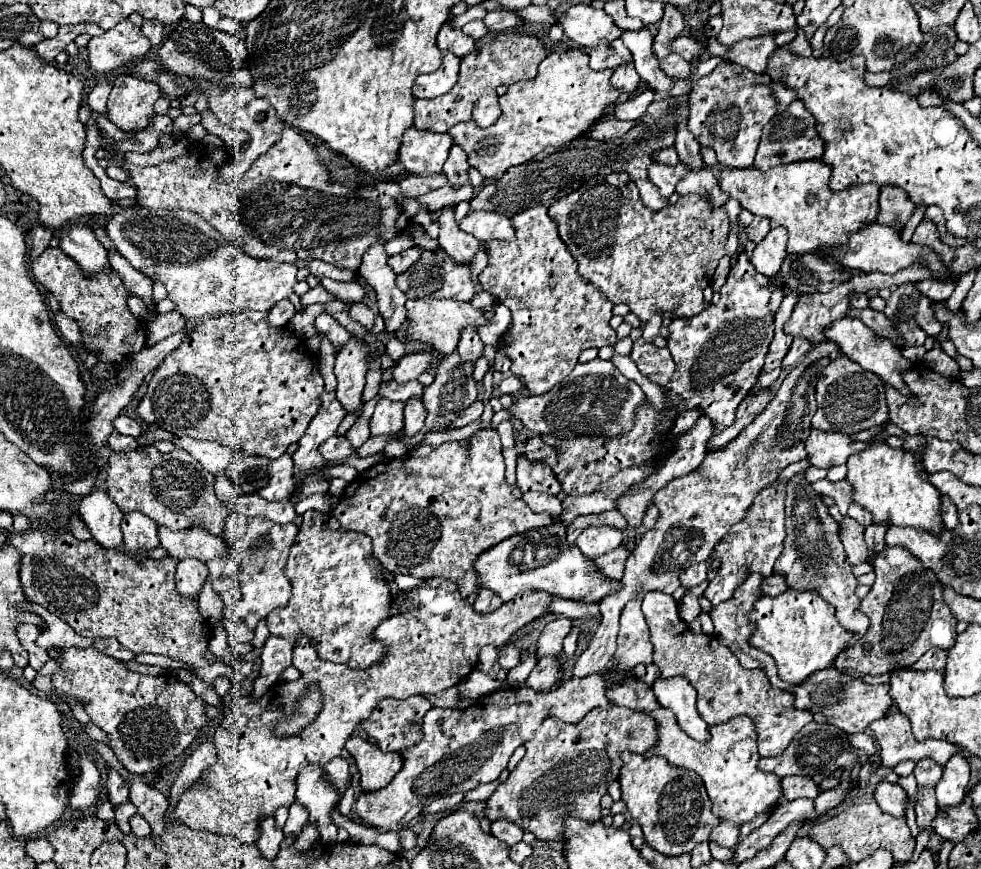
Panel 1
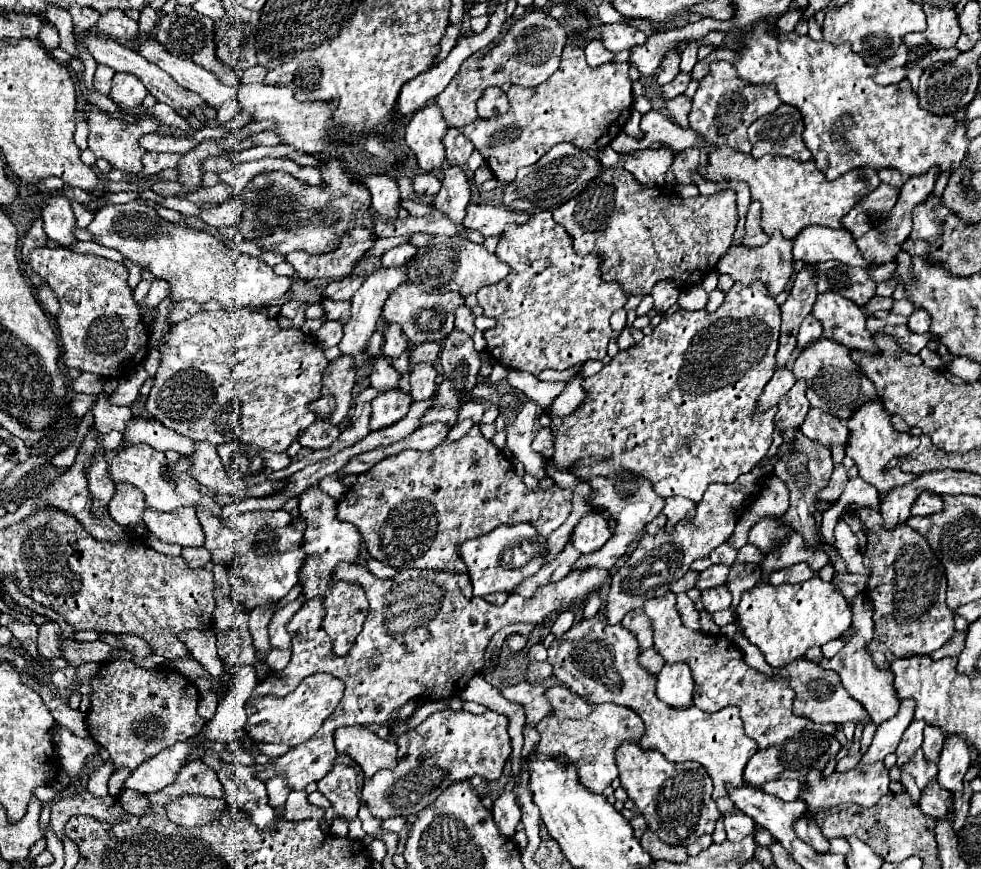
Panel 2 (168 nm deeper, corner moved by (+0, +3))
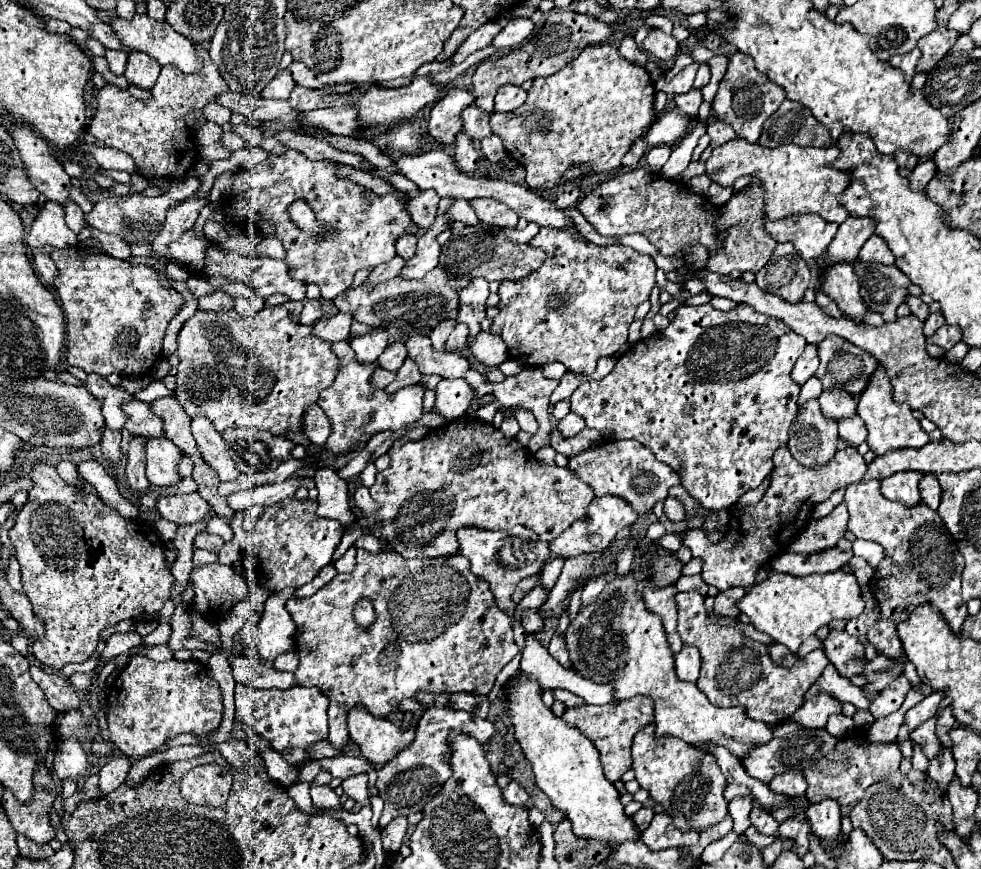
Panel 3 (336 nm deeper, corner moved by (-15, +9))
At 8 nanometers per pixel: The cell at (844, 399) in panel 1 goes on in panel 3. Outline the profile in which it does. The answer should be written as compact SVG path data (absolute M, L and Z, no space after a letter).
M830 334L818 344L820 366L816 378L822 382L824 390L840 390L852 396L860 396L870 382L870 376L878 368L874 356L856 348L848 340Z

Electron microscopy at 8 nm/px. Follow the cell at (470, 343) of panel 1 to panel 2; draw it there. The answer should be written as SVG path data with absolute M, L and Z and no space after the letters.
M459 306L457 308L457 314L455 314L455 328L457 330L463 330L467 334L473 334L475 332L473 320L475 320L475 316L471 314L471 308L469 306Z

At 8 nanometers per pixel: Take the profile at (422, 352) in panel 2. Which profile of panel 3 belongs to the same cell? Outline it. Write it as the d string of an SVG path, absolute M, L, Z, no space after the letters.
M456 324L454 330L452 330L452 334L446 340L446 350L448 352L456 352L456 350L464 348L466 346L466 336L468 336L468 326Z

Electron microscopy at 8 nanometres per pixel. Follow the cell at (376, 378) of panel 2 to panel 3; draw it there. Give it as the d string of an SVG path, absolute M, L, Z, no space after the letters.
M402 342L390 344L390 346L384 350L384 354L378 358L380 366L386 368L386 370L390 370L390 372L396 372L396 370L404 364L404 360L406 360L406 348L404 348Z

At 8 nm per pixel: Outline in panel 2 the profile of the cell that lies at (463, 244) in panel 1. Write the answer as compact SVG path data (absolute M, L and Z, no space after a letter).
M457 166L445 168L441 190L435 196L433 206L447 212L447 216L455 224L461 224L461 220L465 218L465 208L469 204L469 198L471 198L471 188L469 188L465 172Z

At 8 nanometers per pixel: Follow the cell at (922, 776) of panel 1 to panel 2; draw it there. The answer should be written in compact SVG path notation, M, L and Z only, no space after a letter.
M925 726L925 740L923 740L923 752L925 752L925 760L929 762L937 762L939 754L941 754L941 746L945 742L945 732L939 726Z

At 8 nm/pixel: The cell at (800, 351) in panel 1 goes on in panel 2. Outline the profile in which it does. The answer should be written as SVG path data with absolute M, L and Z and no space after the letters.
M809 314L809 318L805 318L805 322L803 322L803 324L801 324L801 328L799 328L797 346L799 346L799 348L809 346L811 342L819 340L819 338L821 338L821 334L823 334L823 326L821 326L821 322L819 322L815 316L811 316L811 314Z

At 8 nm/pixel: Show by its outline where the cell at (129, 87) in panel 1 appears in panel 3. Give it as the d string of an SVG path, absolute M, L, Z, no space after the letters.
M134 52L132 56L128 56L128 64L126 64L126 80L142 90L150 90L156 80L158 80L158 72L160 72L160 64L156 64L156 60L152 60L152 56L144 54L144 52Z

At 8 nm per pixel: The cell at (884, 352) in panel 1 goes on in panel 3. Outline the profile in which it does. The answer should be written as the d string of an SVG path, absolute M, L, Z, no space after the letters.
M838 264L836 268L828 268L828 276L824 276L822 292L830 296L840 312L856 324L864 322L864 314L868 306L860 296L860 284L854 276L852 264Z

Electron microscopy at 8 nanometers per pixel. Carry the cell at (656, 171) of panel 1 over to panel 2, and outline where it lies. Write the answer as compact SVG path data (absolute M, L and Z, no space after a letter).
M669 148L639 150L623 156L623 168L629 170L643 186L661 186L673 158L675 156Z

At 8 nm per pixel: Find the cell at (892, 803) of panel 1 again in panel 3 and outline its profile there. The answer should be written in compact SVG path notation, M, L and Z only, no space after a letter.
M856 734L844 736L838 740L838 746L828 756L824 756L824 760L818 760L816 764L812 764L812 768L804 770L808 782L806 798L812 804L822 802L826 798L836 798L840 806L854 806L856 802L862 800L868 786L872 786L874 782L882 782L890 774L898 772L900 762L902 762L902 752L896 742L870 744L864 740L862 734L858 738Z

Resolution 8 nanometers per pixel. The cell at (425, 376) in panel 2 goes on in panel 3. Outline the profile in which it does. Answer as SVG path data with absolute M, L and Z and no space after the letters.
M440 324L438 328L432 330L430 340L432 340L432 348L434 348L434 350L438 350L438 352L444 352L444 350L446 350L446 348L444 348L444 342L446 342L448 334L452 332L452 328L454 328L454 324Z

